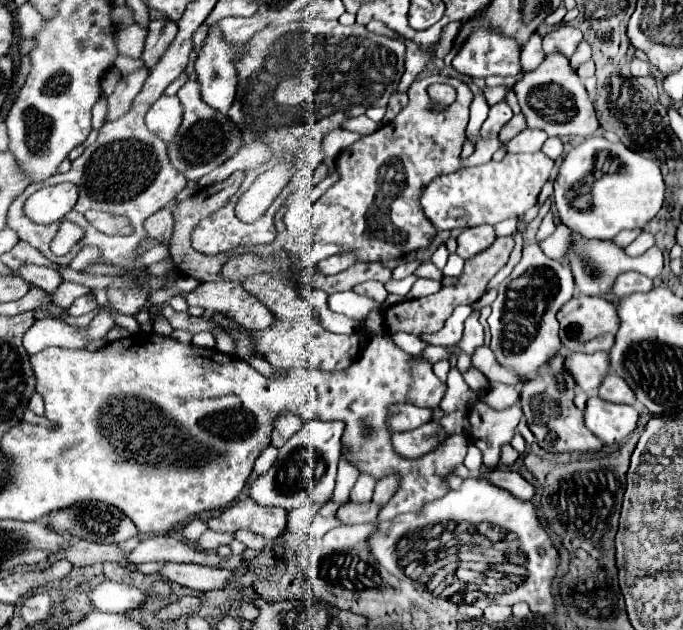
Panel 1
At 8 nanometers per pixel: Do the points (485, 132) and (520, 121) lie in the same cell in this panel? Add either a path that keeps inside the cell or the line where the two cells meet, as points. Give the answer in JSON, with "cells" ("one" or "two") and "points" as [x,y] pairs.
{"cells":"two","points":[[497,139],[500,130],[512,119],[513,114]]}

